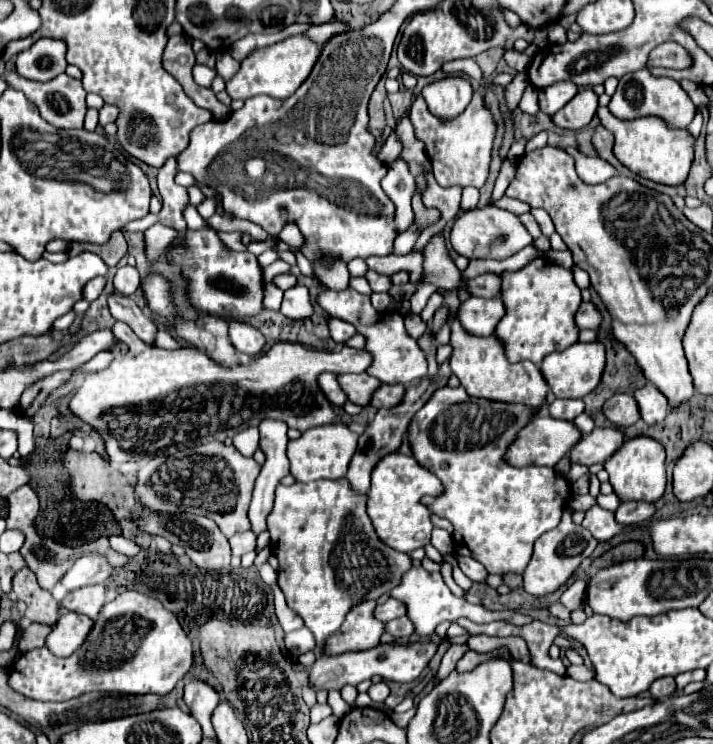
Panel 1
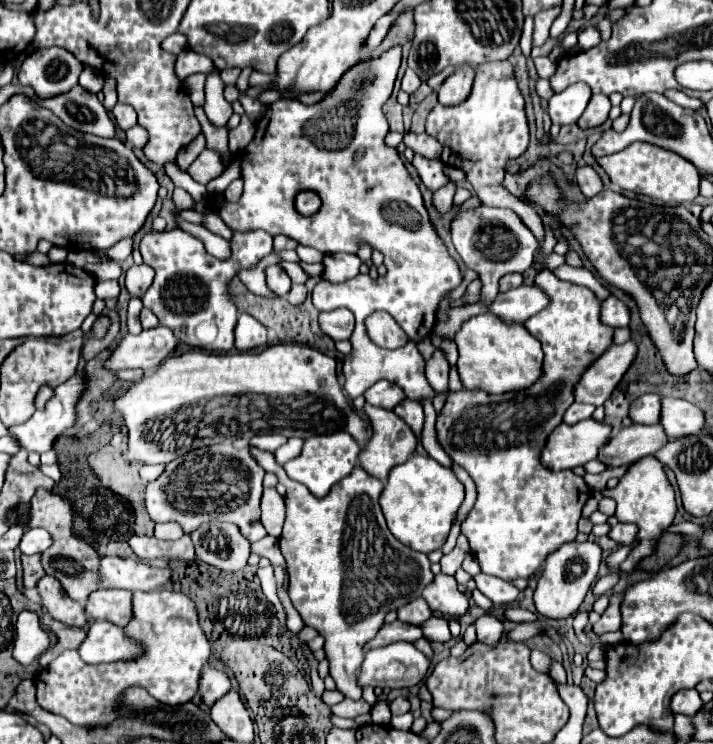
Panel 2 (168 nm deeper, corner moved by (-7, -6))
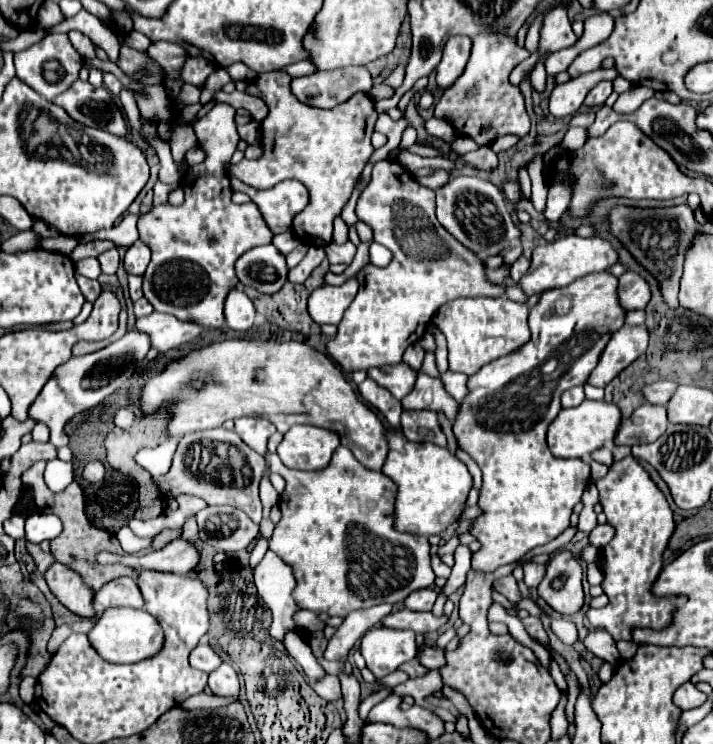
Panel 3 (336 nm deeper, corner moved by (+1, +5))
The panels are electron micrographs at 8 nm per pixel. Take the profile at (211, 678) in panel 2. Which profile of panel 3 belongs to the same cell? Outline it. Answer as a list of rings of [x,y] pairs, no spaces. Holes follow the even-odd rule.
[[[200,643],[192,653],[190,653],[190,665],[200,669],[200,671],[206,671],[206,673],[212,673],[218,665],[222,663],[222,659],[212,651],[212,647],[208,643]]]

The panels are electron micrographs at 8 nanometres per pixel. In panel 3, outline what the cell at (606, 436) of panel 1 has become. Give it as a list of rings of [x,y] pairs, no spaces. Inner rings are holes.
[[[644,403],[626,419],[614,439],[616,445],[640,445],[656,441],[668,427],[666,405]]]

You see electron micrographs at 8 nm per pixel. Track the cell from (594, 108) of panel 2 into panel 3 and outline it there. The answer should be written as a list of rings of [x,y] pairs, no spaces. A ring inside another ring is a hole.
[[[600,81],[588,95],[584,105],[588,107],[596,107],[596,105],[604,105],[604,101],[610,97],[612,93],[612,81]]]

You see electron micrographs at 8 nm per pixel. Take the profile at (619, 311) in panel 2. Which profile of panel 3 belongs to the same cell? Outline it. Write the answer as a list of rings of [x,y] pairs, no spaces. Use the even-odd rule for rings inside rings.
[[[624,273],[620,277],[620,303],[632,311],[632,309],[644,309],[652,297],[650,285],[646,283],[646,279],[642,279],[638,273]]]

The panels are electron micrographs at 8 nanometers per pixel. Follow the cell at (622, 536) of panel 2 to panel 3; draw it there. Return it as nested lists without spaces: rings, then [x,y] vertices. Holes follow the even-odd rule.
[[[604,523],[604,525],[598,525],[596,529],[590,531],[588,541],[590,541],[590,545],[594,545],[594,547],[600,549],[602,545],[608,545],[608,541],[612,539],[612,535],[614,535],[614,529],[608,523]]]

